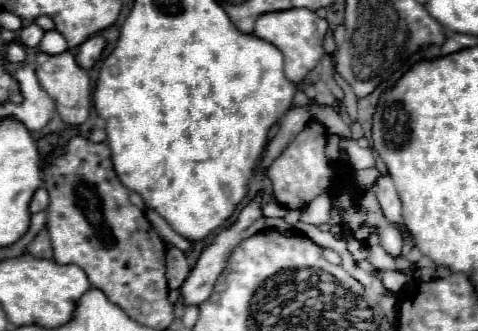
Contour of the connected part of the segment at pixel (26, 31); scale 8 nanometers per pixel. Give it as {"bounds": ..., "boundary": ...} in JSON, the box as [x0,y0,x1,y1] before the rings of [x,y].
{"bounds":[20,24,44,48],"boundary":[[[32,24],[32,26],[26,26],[20,30],[20,42],[28,48],[36,48],[38,42],[42,40],[42,36],[44,36],[44,30],[38,24]]]}

